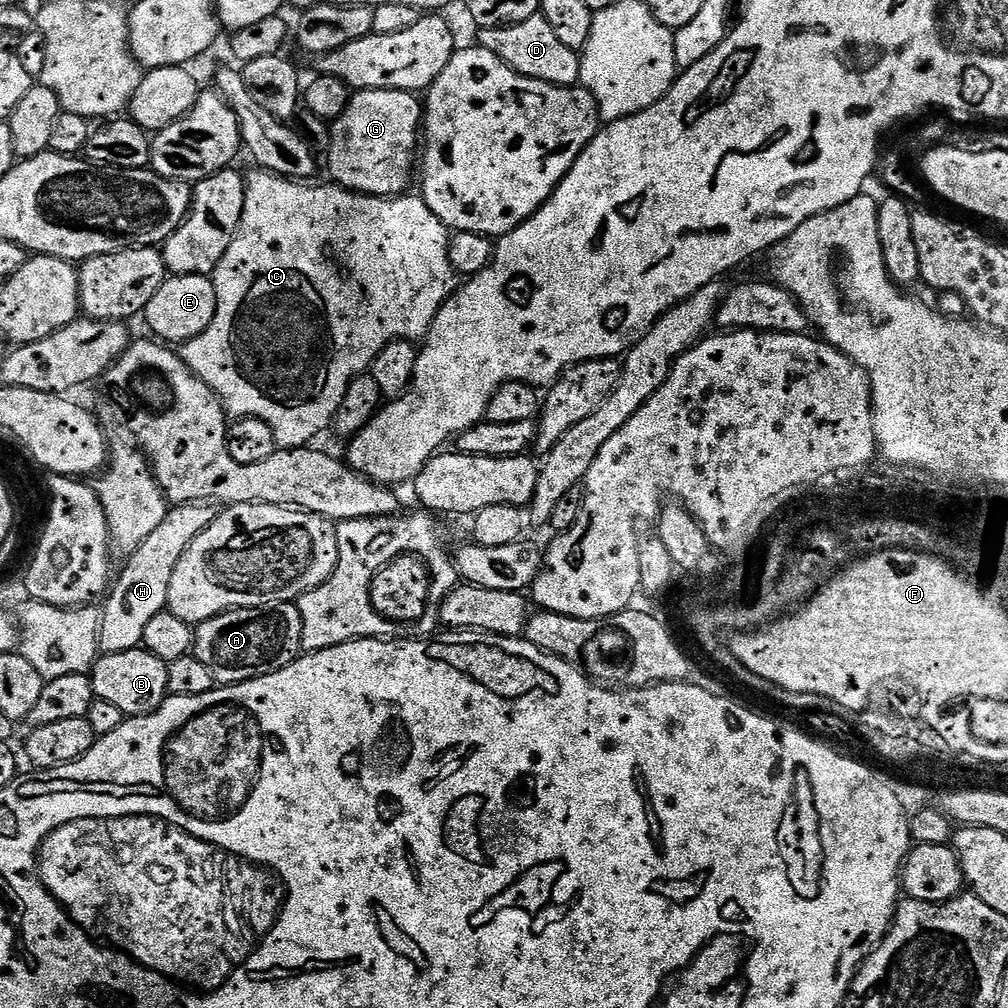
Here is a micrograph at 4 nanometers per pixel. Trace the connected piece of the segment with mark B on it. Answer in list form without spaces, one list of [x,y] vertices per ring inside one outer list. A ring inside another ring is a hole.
[[[143,646],[125,652],[106,652],[92,665],[90,673],[92,689],[96,699],[105,700],[111,702],[114,706],[118,706],[118,710],[122,710],[125,717],[149,716],[151,712],[157,712],[170,695],[168,690],[168,665],[166,662],[162,662],[162,658],[146,651]]]

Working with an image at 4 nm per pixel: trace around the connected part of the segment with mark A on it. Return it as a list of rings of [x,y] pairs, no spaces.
[[[295,603],[278,604],[267,608],[231,608],[229,612],[220,612],[206,622],[195,625],[192,652],[210,670],[217,685],[241,684],[266,674],[274,674],[290,666],[301,655],[302,618]]]

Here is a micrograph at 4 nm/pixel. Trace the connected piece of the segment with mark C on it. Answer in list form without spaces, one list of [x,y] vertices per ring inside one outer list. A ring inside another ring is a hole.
[[[263,170],[255,171],[246,176],[240,229],[230,242],[230,250],[222,254],[216,271],[211,273],[212,285],[218,298],[214,322],[206,326],[203,334],[184,343],[179,354],[188,369],[212,388],[229,417],[256,416],[259,420],[264,420],[270,430],[274,430],[274,438],[281,449],[302,448],[311,445],[315,436],[332,428],[332,419],[338,406],[342,406],[342,398],[346,398],[350,382],[371,369],[377,354],[386,345],[394,340],[420,342],[427,336],[438,310],[458,287],[458,277],[450,262],[450,229],[436,217],[434,210],[430,210],[430,206],[426,206],[419,195],[405,194],[395,198],[365,196],[362,192],[350,192],[347,188],[341,188],[335,182],[320,184],[315,188],[315,183],[312,182],[273,176],[271,172]]]

